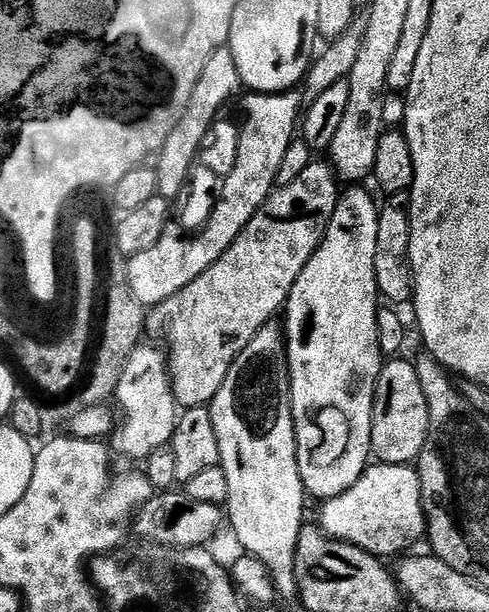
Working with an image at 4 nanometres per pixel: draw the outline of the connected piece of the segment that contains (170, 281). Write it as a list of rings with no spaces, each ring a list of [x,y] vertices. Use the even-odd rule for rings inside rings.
[[[252,91],[246,96],[248,96],[246,99],[246,122],[241,122],[238,130],[239,147],[235,166],[224,177],[222,191],[206,224],[193,235],[184,235],[183,230],[178,227],[167,228],[156,243],[129,258],[126,270],[130,286],[136,299],[140,299],[140,303],[144,306],[153,307],[172,299],[172,295],[176,295],[176,291],[188,287],[188,283],[192,283],[192,279],[204,275],[204,271],[208,271],[208,267],[212,267],[212,263],[216,263],[216,259],[220,259],[220,255],[224,255],[224,251],[228,251],[228,247],[232,247],[232,243],[238,238],[240,231],[244,231],[244,227],[248,227],[252,215],[256,215],[256,211],[260,211],[260,207],[279,184],[278,172],[281,171],[282,164],[285,163],[286,156],[290,153],[290,144],[293,143],[294,137],[296,141],[296,134],[300,129],[300,118],[304,113],[304,100],[302,101],[298,91],[285,93],[256,93]]]

